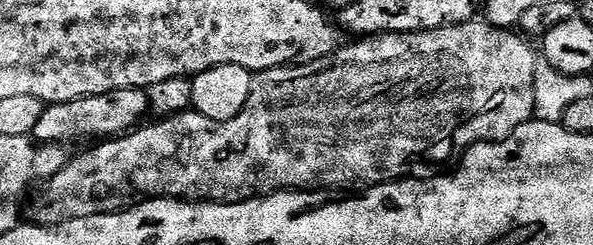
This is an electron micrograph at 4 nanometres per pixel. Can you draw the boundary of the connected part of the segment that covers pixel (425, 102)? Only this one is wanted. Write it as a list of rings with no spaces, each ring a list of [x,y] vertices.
[[[472,20],[462,22],[459,26],[446,26],[420,34],[377,34],[352,43],[352,46],[340,45],[335,53],[321,60],[295,64],[290,68],[258,71],[251,79],[251,91],[245,108],[237,116],[233,116],[233,120],[209,120],[209,116],[194,112],[173,114],[162,120],[155,120],[152,126],[143,124],[120,137],[100,141],[84,154],[76,153],[67,166],[57,172],[57,176],[42,183],[43,190],[34,191],[35,199],[33,194],[29,202],[30,221],[36,226],[60,226],[69,220],[81,220],[85,216],[116,214],[118,210],[127,210],[149,198],[181,198],[192,202],[243,202],[246,198],[266,196],[281,190],[355,192],[360,188],[379,186],[383,182],[393,182],[404,177],[406,170],[403,169],[413,158],[424,158],[427,162],[447,162],[454,156],[455,150],[466,152],[477,142],[500,142],[503,138],[508,138],[521,124],[532,121],[537,50],[536,47],[535,50],[531,47],[534,45],[526,37],[520,36],[514,29],[502,30],[490,26],[486,20]]]

